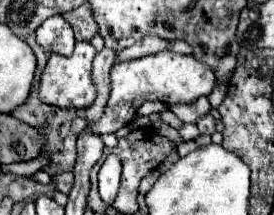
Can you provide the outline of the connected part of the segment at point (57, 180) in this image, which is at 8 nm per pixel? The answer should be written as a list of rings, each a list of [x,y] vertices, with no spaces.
[[[60,173],[60,175],[56,175],[56,177],[54,177],[54,185],[56,185],[56,189],[68,195],[70,189],[72,189],[72,185],[74,185],[74,179],[72,179],[72,177],[74,177],[72,173]]]

